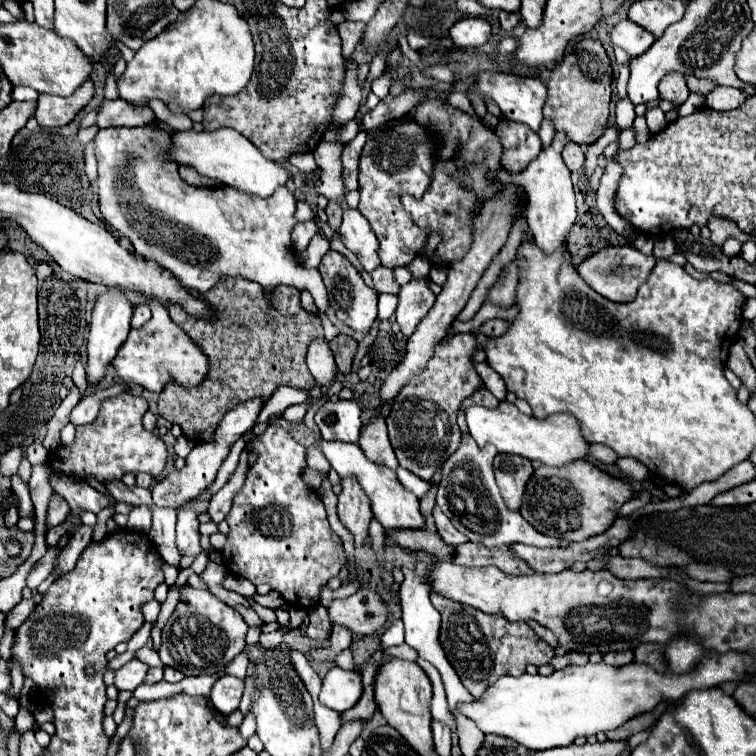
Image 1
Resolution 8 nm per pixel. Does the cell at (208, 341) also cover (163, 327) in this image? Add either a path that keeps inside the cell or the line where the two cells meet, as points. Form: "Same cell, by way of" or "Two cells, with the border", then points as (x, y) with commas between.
Two cells, with the border (159, 393), (162, 392), (169, 381), (179, 382), (183, 387), (197, 386), (208, 373), (207, 356), (180, 326), (172, 322), (167, 307)

